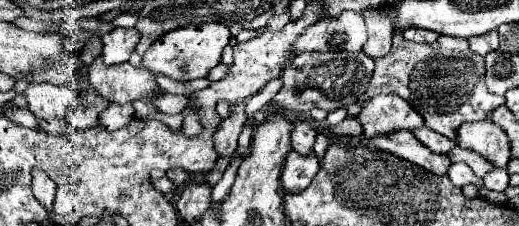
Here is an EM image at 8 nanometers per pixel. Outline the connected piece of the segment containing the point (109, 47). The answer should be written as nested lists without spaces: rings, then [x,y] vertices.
[[[115,28],[113,32],[103,36],[103,52],[101,58],[107,66],[127,62],[131,52],[139,42],[139,32],[135,28]]]

